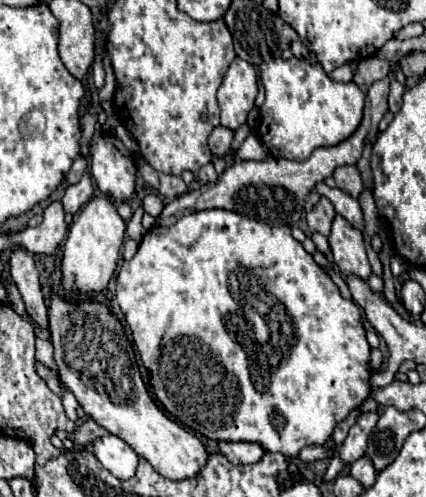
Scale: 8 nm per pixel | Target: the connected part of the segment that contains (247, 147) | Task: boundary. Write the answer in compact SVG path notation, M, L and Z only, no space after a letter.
M250 134L244 144L238 148L236 152L242 160L254 160L254 162L264 162L268 158L268 152L266 152L266 146L260 142L258 136Z

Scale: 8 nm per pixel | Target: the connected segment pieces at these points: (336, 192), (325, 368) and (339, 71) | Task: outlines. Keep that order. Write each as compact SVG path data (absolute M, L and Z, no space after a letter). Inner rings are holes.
M326 184L316 186L316 190L320 192L320 196L328 198L336 210L336 214L340 214L344 220L348 220L356 230L364 230L364 218L362 218L362 210L356 198L352 198L348 192L342 192L340 188L328 188Z
M202 210L200 214L188 214L180 218L172 226L152 226L132 260L124 260L116 280L116 300L124 314L124 320L132 332L134 344L140 352L144 366L152 374L152 388L162 406L178 418L182 424L200 432L210 440L226 440L226 442L256 442L266 452L280 452L284 456L298 456L300 448L312 444L324 444L334 426L340 424L354 408L358 408L370 390L370 346L364 336L362 312L354 302L348 302L340 296L338 286L332 278L312 260L312 256L302 248L298 240L292 238L288 226L272 228L264 222L252 222L240 214L232 214L228 210ZM186 336L194 336L204 346L186 346ZM274 336L274 360L252 360L256 352L270 342ZM208 350L218 360L208 360Z
M348 62L348 64L340 66L340 68L336 68L334 72L330 72L328 76L332 80L336 80L336 82L350 82L350 80L354 80L354 74L356 74L356 62L354 64Z

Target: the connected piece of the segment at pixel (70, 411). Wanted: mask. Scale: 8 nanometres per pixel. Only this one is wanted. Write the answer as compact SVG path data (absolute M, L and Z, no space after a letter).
M67 391L64 393L62 398L62 404L64 407L64 410L66 412L66 415L75 422L78 418L77 416L77 407L79 406L75 396L70 392Z

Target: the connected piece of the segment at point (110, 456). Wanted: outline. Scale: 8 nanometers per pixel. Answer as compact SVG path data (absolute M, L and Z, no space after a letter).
M106 434L102 438L96 438L92 446L94 446L94 456L116 478L128 480L134 476L138 466L138 454L124 440L120 440L114 434Z

